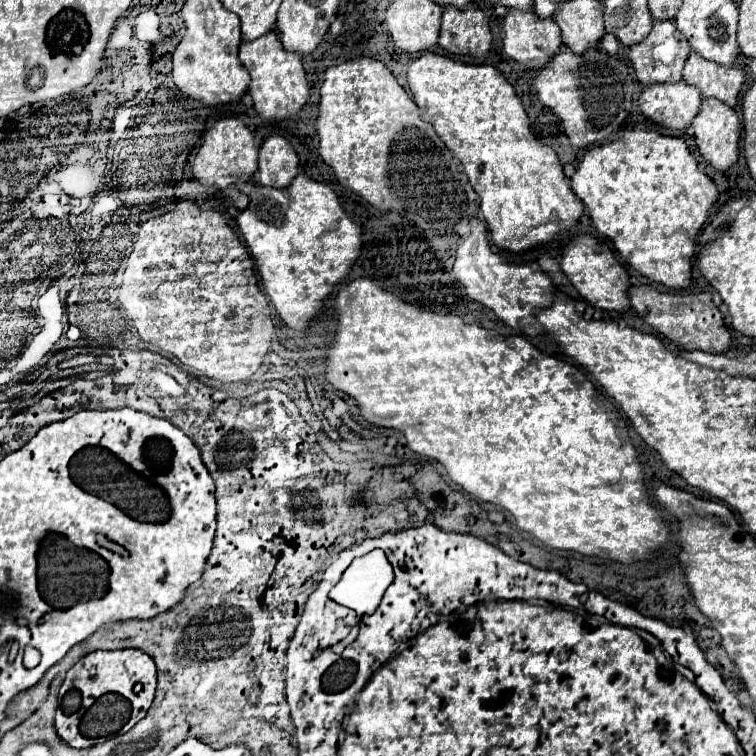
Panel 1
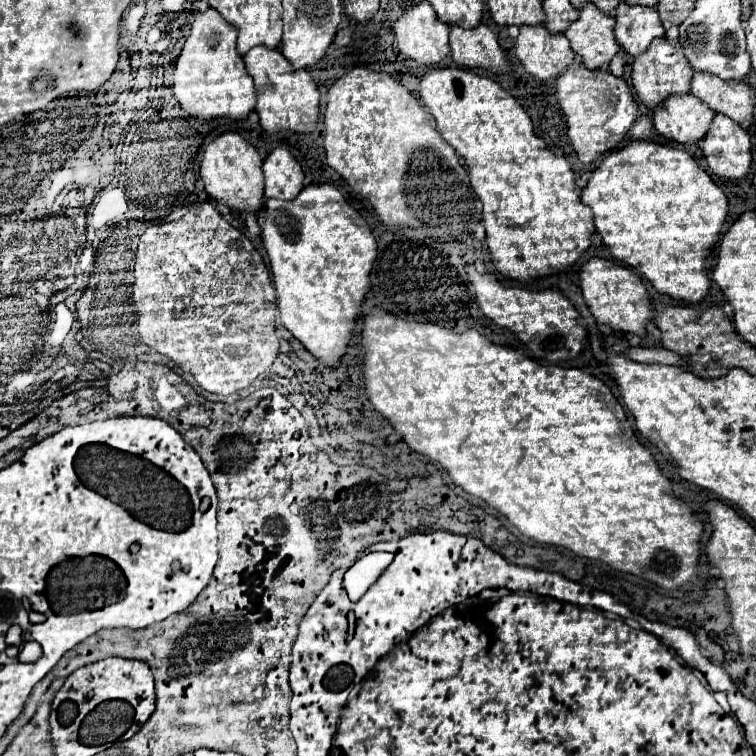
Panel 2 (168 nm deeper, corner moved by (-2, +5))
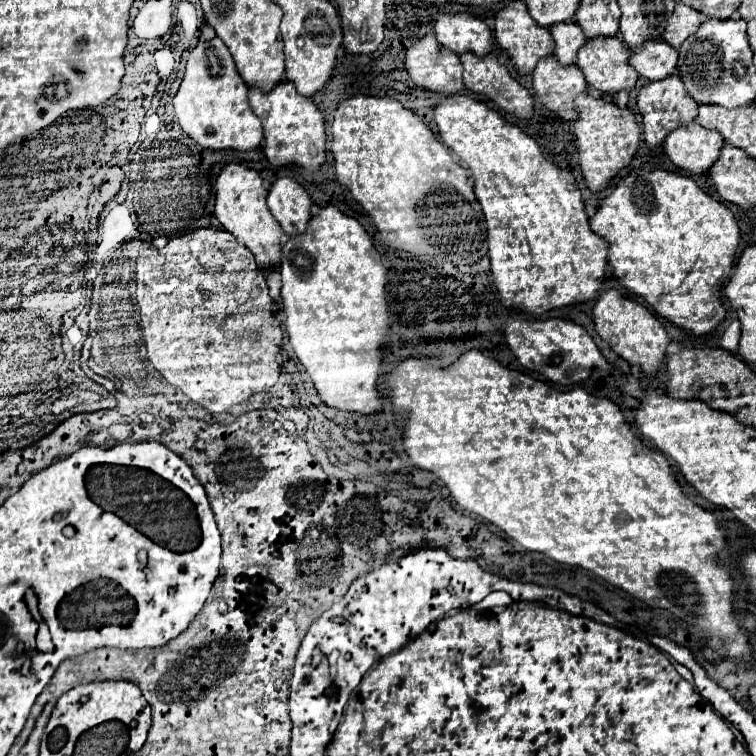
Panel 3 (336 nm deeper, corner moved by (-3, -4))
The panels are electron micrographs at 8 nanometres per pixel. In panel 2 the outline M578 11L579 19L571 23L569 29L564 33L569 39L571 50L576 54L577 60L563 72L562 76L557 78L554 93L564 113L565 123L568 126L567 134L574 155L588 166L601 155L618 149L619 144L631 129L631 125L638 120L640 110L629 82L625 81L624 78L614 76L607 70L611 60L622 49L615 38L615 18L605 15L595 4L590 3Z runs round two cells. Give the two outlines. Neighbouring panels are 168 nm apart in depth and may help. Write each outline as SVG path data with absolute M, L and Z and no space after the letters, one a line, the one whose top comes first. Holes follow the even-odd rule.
M595 4L579 9L579 19L565 31L571 50L590 70L607 70L621 46L615 38L615 18L605 15Z
M579 59L557 78L554 93L564 113L574 155L586 166L601 155L618 149L640 113L628 81L608 70L590 70Z

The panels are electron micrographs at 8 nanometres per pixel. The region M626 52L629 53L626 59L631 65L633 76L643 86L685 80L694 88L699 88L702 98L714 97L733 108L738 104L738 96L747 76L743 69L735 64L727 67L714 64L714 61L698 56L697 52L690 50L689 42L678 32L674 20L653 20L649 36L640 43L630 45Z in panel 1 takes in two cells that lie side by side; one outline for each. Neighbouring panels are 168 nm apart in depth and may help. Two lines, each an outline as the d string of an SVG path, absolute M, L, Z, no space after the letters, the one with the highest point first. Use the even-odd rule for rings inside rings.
M653 20L649 36L640 43L630 45L626 52L629 53L629 57L626 55L626 59L631 65L635 80L642 83L643 86L649 86L656 83L671 83L682 80L682 72L685 60L690 53L690 46L686 37L678 32L674 20Z
M692 50L682 72L682 80L699 88L702 98L714 97L733 108L738 104L746 76L743 69L735 64L727 67L714 64L714 61L705 60Z

